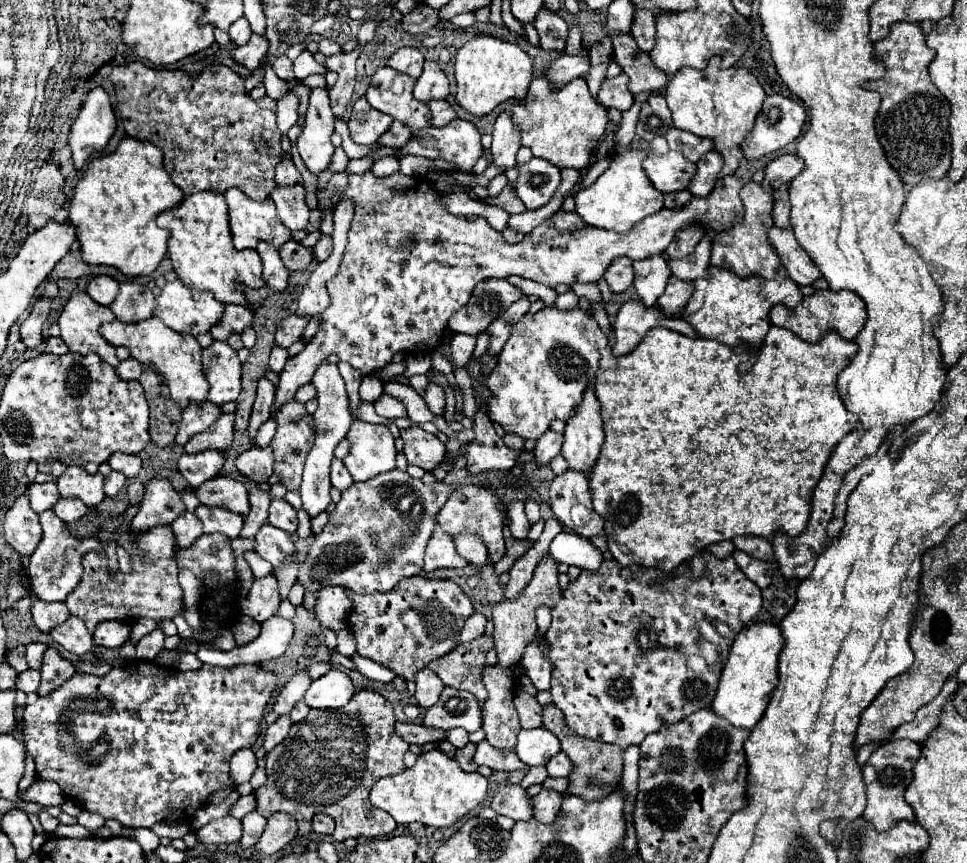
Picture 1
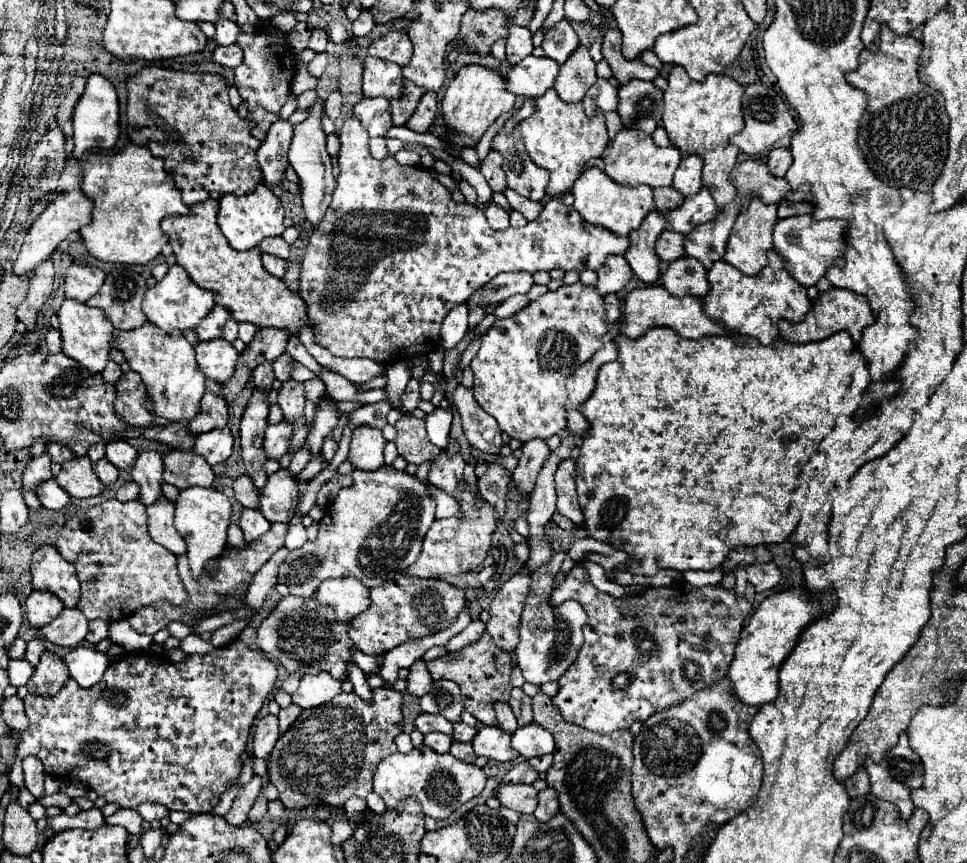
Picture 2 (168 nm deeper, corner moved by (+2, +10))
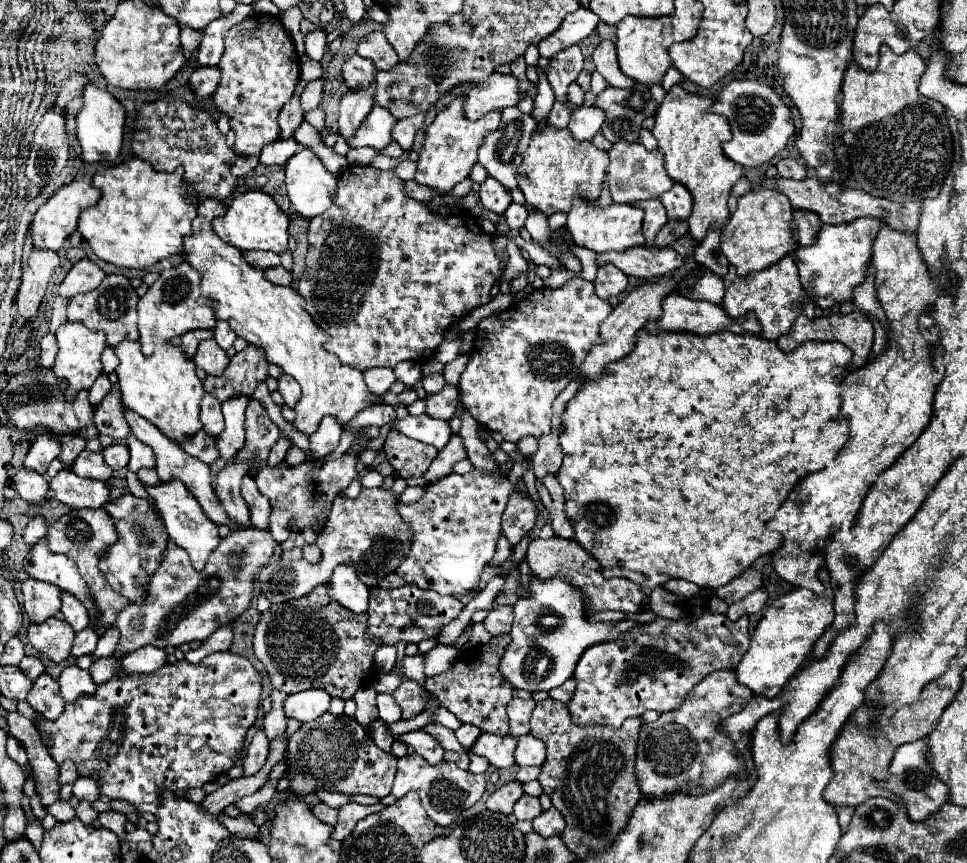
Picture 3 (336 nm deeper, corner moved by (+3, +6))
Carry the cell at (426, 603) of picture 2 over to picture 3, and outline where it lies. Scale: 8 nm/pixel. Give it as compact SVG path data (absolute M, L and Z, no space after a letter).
M403 586L395 590L373 588L367 610L367 632L369 636L383 640L383 644L397 644L399 640L419 644L421 640L437 638L441 628L455 620L461 610L463 604L455 596L441 596L433 590L417 590L415 586Z

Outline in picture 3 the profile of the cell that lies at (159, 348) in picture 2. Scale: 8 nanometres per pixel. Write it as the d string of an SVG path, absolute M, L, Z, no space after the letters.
M123 340L115 348L115 354L119 358L117 376L125 408L155 424L173 442L181 442L185 436L195 436L203 428L199 410L205 390L195 374L195 362L187 360L181 348L167 342L157 346L157 350L149 358L145 358L141 354L139 342Z

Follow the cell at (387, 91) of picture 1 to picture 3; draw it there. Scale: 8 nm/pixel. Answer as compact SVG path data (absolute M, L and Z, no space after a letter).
M351 56L349 60L345 60L341 70L343 70L343 80L349 88L363 88L377 74L377 68L373 68L373 64L369 64L369 60L361 56Z

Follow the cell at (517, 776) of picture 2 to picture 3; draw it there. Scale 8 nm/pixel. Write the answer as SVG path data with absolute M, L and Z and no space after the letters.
M511 782L501 786L499 790L495 790L489 798L487 798L487 810L491 812L501 812L505 816L509 816L513 812L513 804L523 796L523 788L519 782Z

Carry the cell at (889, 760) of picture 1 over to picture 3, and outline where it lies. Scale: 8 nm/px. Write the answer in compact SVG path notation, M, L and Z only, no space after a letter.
M927 738L899 746L891 760L891 776L889 776L887 784L883 784L885 790L893 792L905 804L909 818L915 822L921 822L921 820L929 818L931 814L935 814L947 802L947 796L949 796L947 784L943 784L943 780L937 776L937 772L927 762L927 756L925 756L927 748L929 748Z

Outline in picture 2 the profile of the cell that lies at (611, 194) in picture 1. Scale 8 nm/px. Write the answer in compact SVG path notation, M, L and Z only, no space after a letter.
M596 166L584 170L578 176L578 180L574 182L572 194L576 198L574 208L580 212L580 216L586 222L608 228L618 236L628 236L632 230L636 230L642 224L642 220L650 214L650 210L656 210L654 200L652 200L652 188L648 184L634 186L634 188L622 186L622 184L610 180L610 176Z

